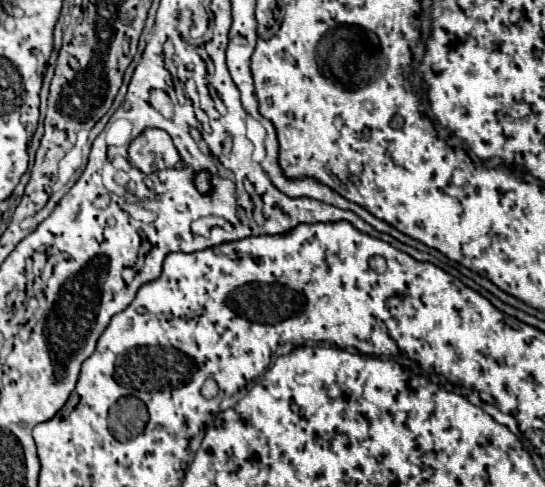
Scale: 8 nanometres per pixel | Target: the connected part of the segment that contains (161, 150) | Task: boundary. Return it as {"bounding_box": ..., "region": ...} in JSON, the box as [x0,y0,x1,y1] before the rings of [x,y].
{"bounding_box":[129,130,183,174],"region":[[[145,130],[129,146],[129,162],[145,174],[153,174],[165,168],[183,168],[183,160],[163,130]]]}

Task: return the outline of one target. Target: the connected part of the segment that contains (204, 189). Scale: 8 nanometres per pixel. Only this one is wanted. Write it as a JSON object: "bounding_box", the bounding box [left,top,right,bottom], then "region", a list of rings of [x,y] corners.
{"bounding_box":[193,170,213,196],"region":[[[199,170],[199,172],[195,174],[193,182],[195,182],[195,188],[197,188],[197,192],[199,192],[199,194],[203,194],[203,196],[211,194],[213,186],[211,186],[211,174],[209,174],[207,170]]]}

